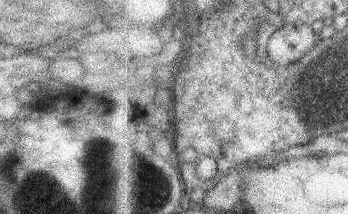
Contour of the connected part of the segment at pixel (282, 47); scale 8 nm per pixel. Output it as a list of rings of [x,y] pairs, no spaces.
[[[292,23],[275,30],[267,51],[276,67],[288,67],[303,59],[321,41],[312,25]]]

